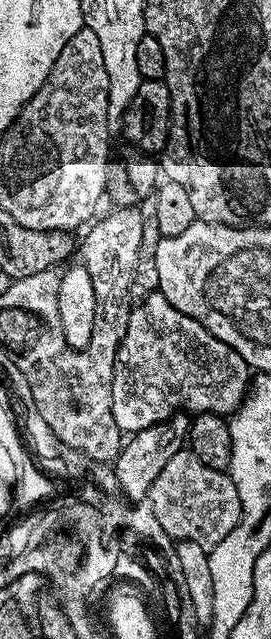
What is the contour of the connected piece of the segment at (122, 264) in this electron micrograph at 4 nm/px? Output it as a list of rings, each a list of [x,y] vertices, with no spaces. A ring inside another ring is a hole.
[[[137,207],[118,208],[114,210],[111,216],[106,216],[102,221],[89,225],[90,233],[86,236],[86,241],[81,241],[80,256],[82,252],[81,267],[88,270],[88,274],[94,283],[96,290],[96,321],[97,334],[90,339],[90,344],[85,348],[84,354],[78,355],[77,351],[61,336],[55,336],[50,340],[40,342],[40,340],[31,343],[25,352],[16,360],[16,368],[20,372],[28,387],[30,387],[30,396],[34,399],[34,408],[38,411],[38,416],[54,431],[53,439],[55,441],[76,446],[76,450],[84,448],[84,455],[90,462],[96,460],[113,461],[118,453],[122,451],[124,443],[124,433],[116,426],[116,418],[112,418],[112,378],[114,377],[114,361],[118,359],[119,337],[106,336],[110,332],[110,327],[115,324],[118,330],[124,330],[128,326],[130,309],[132,307],[132,297],[130,287],[132,278],[136,270],[136,262],[140,254],[140,246],[144,243],[142,236],[142,216],[138,213]]]

